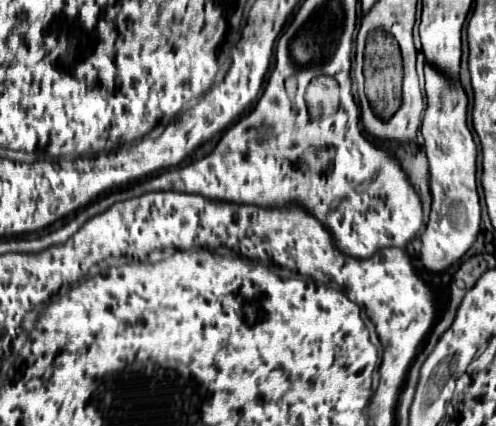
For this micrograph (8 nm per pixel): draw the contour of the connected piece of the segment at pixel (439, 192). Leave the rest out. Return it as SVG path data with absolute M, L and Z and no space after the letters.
M430 65L424 69L426 75L426 111L424 111L424 123L420 125L422 137L424 137L424 151L430 165L430 191L432 191L432 209L426 223L426 229L422 233L422 251L420 259L422 265L430 273L442 273L452 263L456 263L476 241L480 231L480 199L476 189L476 145L472 139L472 133L466 125L466 107L468 99L460 83L450 83L446 77L442 77L438 71L432 71Z

